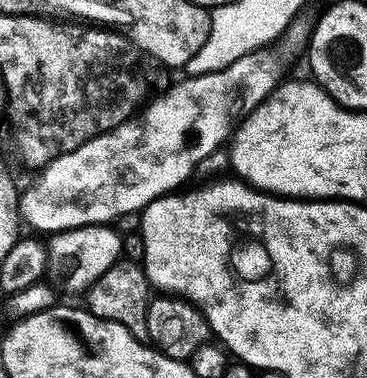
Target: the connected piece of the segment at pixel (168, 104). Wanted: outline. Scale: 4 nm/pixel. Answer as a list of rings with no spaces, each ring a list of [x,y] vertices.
[[[289,23],[279,39],[278,47],[265,48],[249,52],[228,67],[212,71],[206,75],[185,77],[185,82],[177,84],[173,90],[149,101],[143,107],[141,122],[129,120],[113,130],[86,140],[74,152],[58,156],[49,166],[39,171],[40,180],[33,190],[20,194],[20,217],[28,222],[36,231],[44,236],[60,234],[64,230],[78,229],[80,226],[112,224],[115,218],[124,218],[127,214],[139,215],[145,206],[149,206],[155,198],[179,191],[188,177],[197,173],[197,167],[207,163],[208,158],[220,145],[231,139],[237,126],[258,104],[262,104],[275,92],[276,87],[285,81],[284,69],[288,61],[296,53],[307,47],[312,36],[313,24]]]

